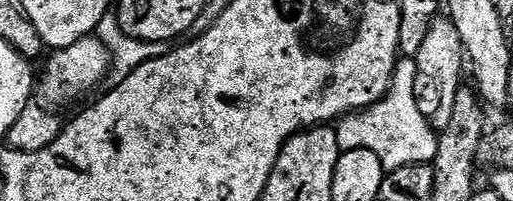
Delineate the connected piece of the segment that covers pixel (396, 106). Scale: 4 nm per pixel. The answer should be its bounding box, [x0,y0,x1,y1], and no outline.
[336,58,439,173]

